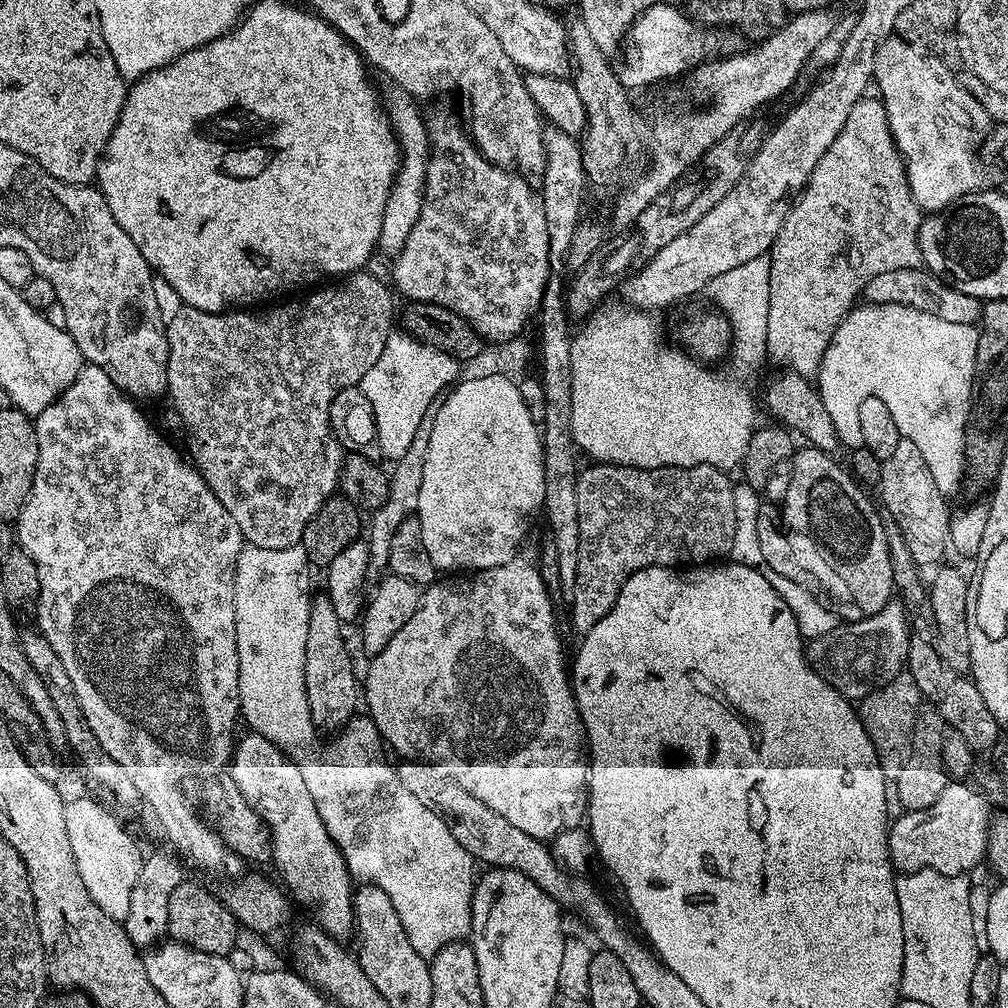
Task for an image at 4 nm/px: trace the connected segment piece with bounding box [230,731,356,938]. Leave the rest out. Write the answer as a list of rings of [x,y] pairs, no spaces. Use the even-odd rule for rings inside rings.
[[[249,731],[235,741],[230,757],[230,775],[234,786],[242,790],[242,798],[254,806],[264,819],[268,833],[272,836],[272,859],[280,871],[283,887],[293,897],[306,900],[316,908],[315,923],[330,936],[351,937],[356,919],[352,909],[354,881],[338,846],[330,838],[310,790],[302,779],[299,764],[294,763],[274,742],[262,738],[262,734]],[[284,879],[284,880],[283,880]],[[292,892],[293,893],[292,893]]]

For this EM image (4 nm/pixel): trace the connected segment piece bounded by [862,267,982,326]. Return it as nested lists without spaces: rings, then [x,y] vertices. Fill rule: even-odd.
[[[923,267],[906,270],[889,270],[886,274],[877,274],[866,282],[862,293],[869,304],[901,304],[914,310],[922,310],[926,314],[934,314],[946,322],[979,325],[982,320],[982,302],[970,294],[962,294],[962,290],[944,283],[938,276]]]

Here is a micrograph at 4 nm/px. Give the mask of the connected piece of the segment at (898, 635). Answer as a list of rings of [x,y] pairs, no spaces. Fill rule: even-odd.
[[[889,602],[870,618],[841,623],[830,634],[807,641],[809,664],[834,690],[853,702],[859,702],[874,689],[901,675],[908,663],[908,616],[897,602]]]

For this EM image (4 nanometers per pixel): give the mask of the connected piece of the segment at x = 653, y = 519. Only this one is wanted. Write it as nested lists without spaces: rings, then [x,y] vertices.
[[[596,462],[579,473],[576,478],[578,490],[578,530],[580,531],[580,549],[578,550],[578,578],[574,582],[574,590],[570,594],[572,608],[570,608],[572,627],[577,633],[583,634],[592,629],[614,606],[626,578],[643,568],[649,568],[657,564],[663,568],[669,566],[704,566],[717,558],[729,555],[734,546],[734,530],[736,519],[734,518],[734,484],[728,481],[729,473],[722,468],[714,466],[690,466],[689,468],[631,468],[621,464],[606,464]]]

